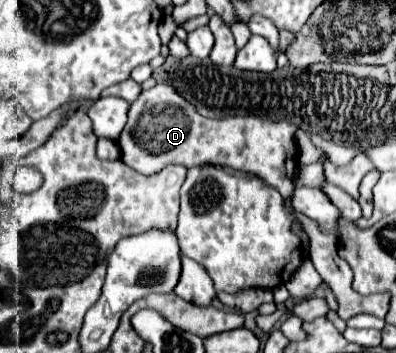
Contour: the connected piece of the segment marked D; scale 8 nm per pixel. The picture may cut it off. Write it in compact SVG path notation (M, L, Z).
M161 83L143 91L141 97L131 103L129 121L119 137L119 147L123 163L141 175L153 175L167 165L183 165L187 169L205 163L223 165L257 175L287 199L295 187L293 175L299 157L295 147L295 131L295 125L285 121L273 123L261 117L207 119L199 115L197 109L171 85Z

